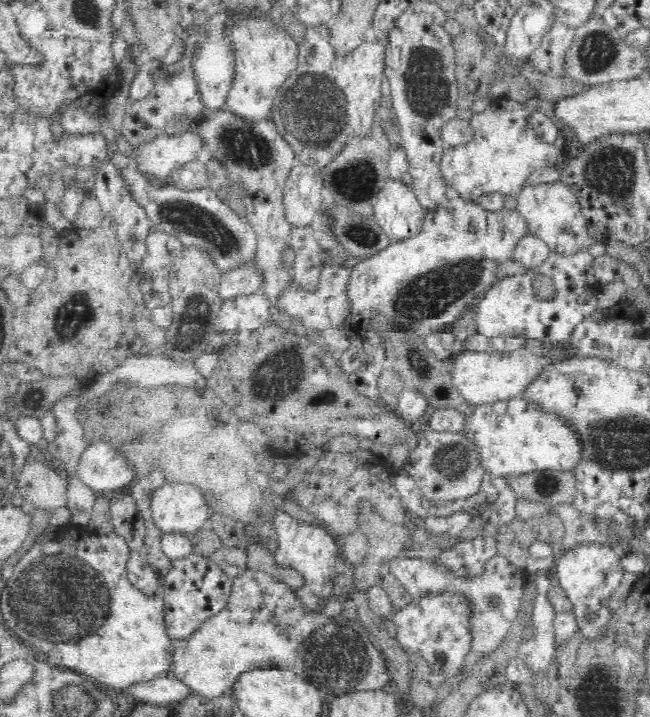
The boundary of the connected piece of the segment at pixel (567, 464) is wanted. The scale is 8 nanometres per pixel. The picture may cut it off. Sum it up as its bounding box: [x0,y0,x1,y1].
[463,396,586,480]

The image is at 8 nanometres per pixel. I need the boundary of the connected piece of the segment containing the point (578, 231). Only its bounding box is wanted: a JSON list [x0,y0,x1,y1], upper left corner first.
[514,179,586,254]

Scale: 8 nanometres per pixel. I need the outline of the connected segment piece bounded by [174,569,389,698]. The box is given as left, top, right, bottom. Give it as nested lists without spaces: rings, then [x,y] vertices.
[[[246,569],[242,575],[233,580],[231,590],[231,599],[229,600],[228,605],[222,611],[218,612],[218,614],[212,616],[212,618],[200,628],[199,632],[196,632],[189,640],[175,641],[174,666],[176,666],[176,668],[174,668],[174,672],[178,678],[186,681],[186,684],[192,686],[194,692],[198,690],[197,693],[204,694],[204,696],[222,696],[225,698],[232,695],[234,684],[236,684],[236,680],[238,680],[240,676],[246,674],[246,672],[252,672],[258,669],[290,669],[292,672],[308,672],[308,678],[306,679],[310,682],[312,676],[316,676],[316,680],[320,680],[320,682],[312,683],[315,684],[323,694],[330,694],[331,698],[352,695],[353,693],[360,691],[374,691],[387,686],[389,682],[387,666],[381,651],[378,650],[376,646],[376,634],[366,630],[365,626],[362,626],[361,620],[352,620],[351,618],[348,622],[340,622],[340,628],[336,628],[336,626],[328,626],[328,624],[332,624],[332,622],[328,622],[328,616],[322,614],[322,608],[312,610],[305,606],[305,603],[299,597],[299,594],[295,591],[295,579],[292,577],[287,577],[286,579],[284,577],[279,580],[274,580],[269,574]]]

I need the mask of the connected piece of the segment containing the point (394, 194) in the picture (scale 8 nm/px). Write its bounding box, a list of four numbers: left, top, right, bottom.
[373,178,427,241]

